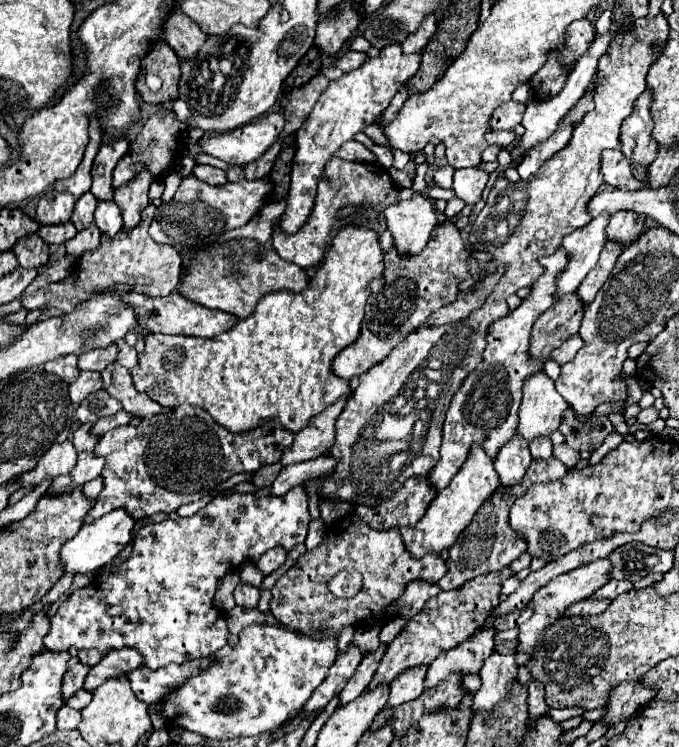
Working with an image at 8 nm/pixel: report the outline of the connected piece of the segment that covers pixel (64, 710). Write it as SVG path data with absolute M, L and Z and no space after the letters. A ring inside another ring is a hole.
M63 705L58 710L58 724L56 724L56 728L58 728L58 730L74 730L74 728L78 728L80 721L80 711Z

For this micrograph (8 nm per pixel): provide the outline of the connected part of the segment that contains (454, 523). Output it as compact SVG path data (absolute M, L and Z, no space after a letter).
M474 446L472 454L468 456L460 472L452 478L452 482L444 490L436 494L426 514L422 516L420 524L412 528L400 528L406 552L412 554L414 558L422 558L428 552L440 554L444 550L450 550L450 546L460 538L460 532L464 532L464 528L468 528L468 524L472 522L472 516L478 512L480 504L484 504L484 500L488 500L488 496L492 496L492 492L498 490L498 484L500 476L496 476L494 460L488 458L480 446Z

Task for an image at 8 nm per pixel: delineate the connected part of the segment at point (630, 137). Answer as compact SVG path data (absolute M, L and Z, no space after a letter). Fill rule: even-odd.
M644 92L636 100L632 114L622 122L620 128L622 154L632 162L632 166L640 166L644 170L648 170L658 156L658 144L652 138L650 104L652 104L652 96Z

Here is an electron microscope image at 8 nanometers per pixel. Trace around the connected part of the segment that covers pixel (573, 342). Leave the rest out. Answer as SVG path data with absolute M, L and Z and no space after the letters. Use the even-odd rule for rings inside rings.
M576 334L576 336L572 336L572 338L568 338L560 348L556 348L554 352L552 352L552 360L556 362L556 364L566 364L570 358L574 358L576 356L576 352L580 350L580 346L582 346L582 338Z

